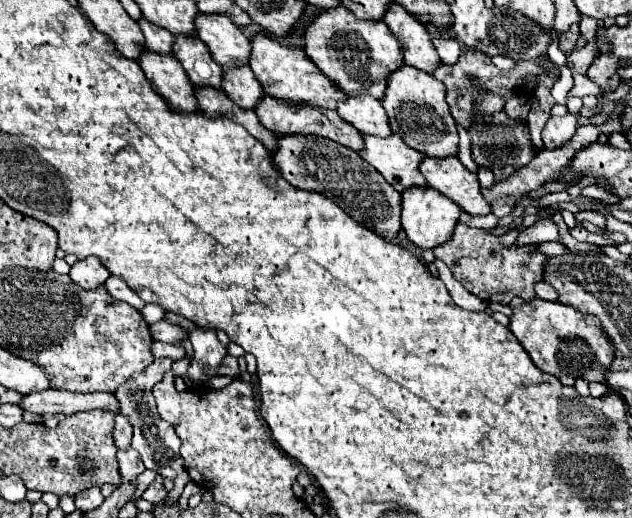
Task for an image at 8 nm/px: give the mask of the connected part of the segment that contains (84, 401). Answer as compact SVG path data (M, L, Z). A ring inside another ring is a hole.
M52 390L52 392L34 392L28 396L22 396L20 404L22 410L34 412L34 414L72 414L72 412L82 412L82 410L108 410L112 414L118 412L114 394L108 392L90 392L90 394L78 394L78 392L62 392L62 390Z

